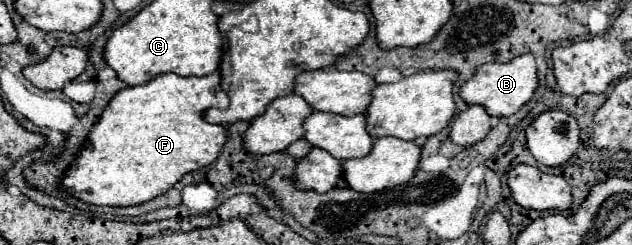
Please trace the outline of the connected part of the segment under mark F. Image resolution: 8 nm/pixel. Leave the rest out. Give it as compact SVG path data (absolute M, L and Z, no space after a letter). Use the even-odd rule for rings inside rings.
M218 71L204 77L180 77L176 73L164 73L146 85L134 85L118 91L90 129L94 131L94 143L88 141L82 147L78 157L66 169L60 185L70 197L92 205L128 207L154 199L156 195L174 187L186 173L204 169L218 157L226 141L226 131L222 125L202 121L202 113L216 105L228 105L228 97L220 87Z

